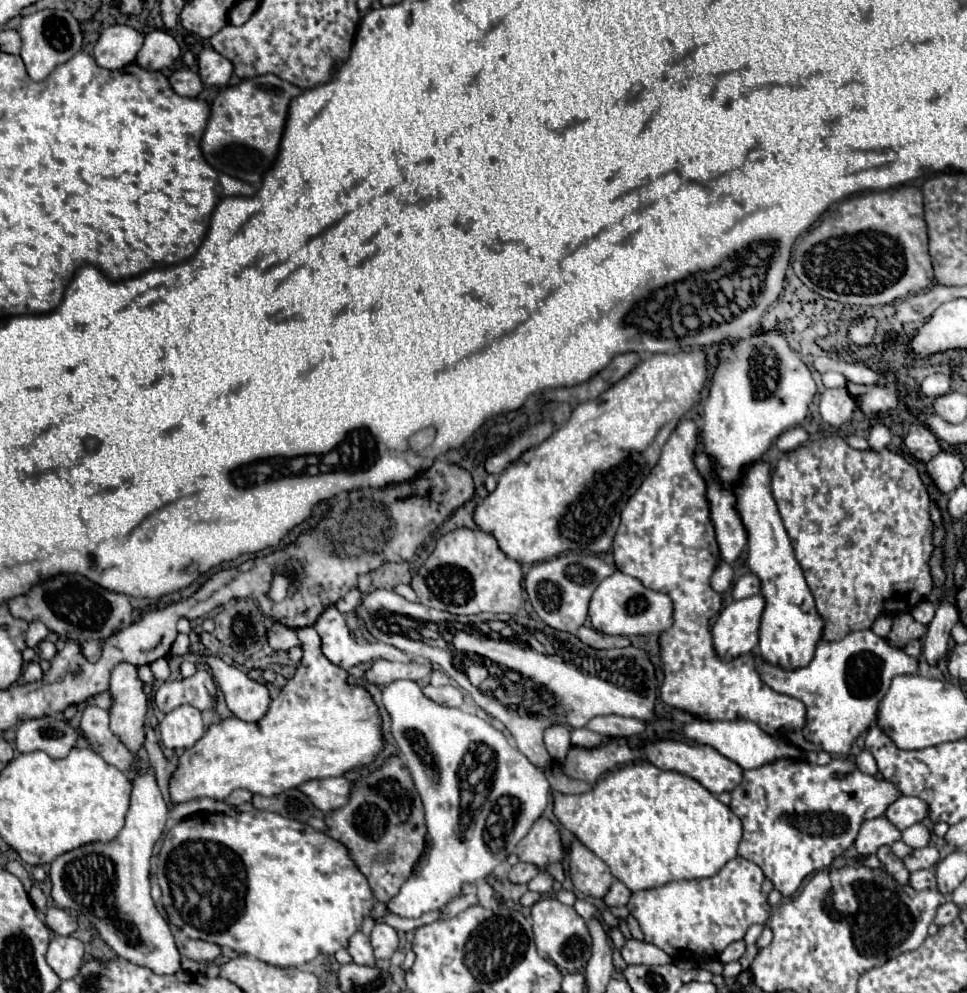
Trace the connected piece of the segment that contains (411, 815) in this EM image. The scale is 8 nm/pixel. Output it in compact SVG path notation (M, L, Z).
M397 756L389 758L385 766L367 778L355 782L349 802L339 810L327 812L325 822L329 826L327 834L349 848L351 858L367 876L377 902L387 902L399 892L423 854L425 818L421 798L409 770Z

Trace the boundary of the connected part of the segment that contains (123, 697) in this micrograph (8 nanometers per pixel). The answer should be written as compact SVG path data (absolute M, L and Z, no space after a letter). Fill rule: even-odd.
M119 664L111 676L111 696L115 704L111 708L111 732L127 746L137 752L145 742L143 720L147 714L147 698L143 682L137 678L133 664Z

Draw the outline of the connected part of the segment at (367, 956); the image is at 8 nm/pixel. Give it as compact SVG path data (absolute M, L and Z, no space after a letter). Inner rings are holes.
M357 932L351 936L349 940L349 954L353 956L355 964L363 964L363 966L375 966L375 956L373 956L373 948L369 938L363 932Z

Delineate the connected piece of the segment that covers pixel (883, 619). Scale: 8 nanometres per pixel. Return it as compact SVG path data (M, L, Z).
M883 613L880 616L877 616L877 620L873 622L871 630L873 630L877 636L883 636L883 638L885 638L885 636L889 634L891 626L893 626L893 616L888 613Z

